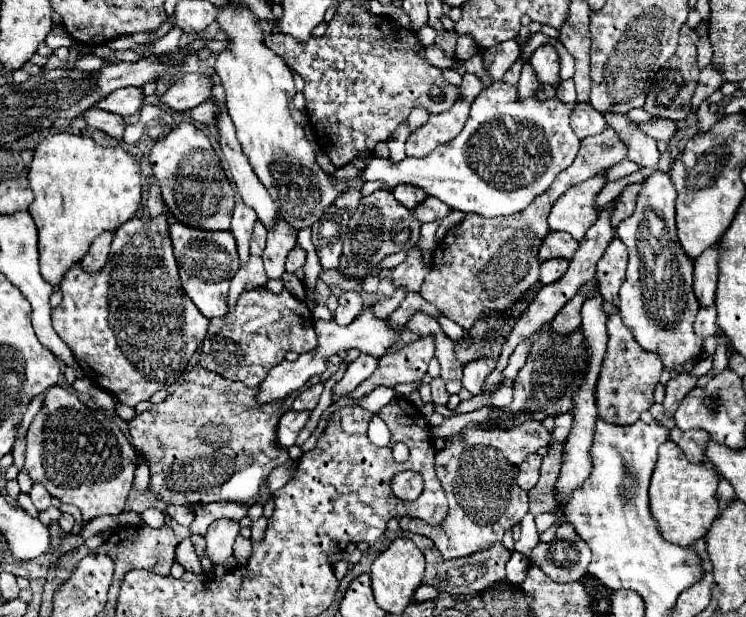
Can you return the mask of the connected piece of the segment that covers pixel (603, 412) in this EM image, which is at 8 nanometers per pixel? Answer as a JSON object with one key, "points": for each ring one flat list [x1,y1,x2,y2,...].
{"points":[[618,315,608,317,608,351,602,363,602,377,598,381,598,417,610,423,628,425,640,419,640,413,648,411,654,403,654,387,658,385,662,373,662,361,652,353,646,353,636,339,632,337,630,329,622,325]]}

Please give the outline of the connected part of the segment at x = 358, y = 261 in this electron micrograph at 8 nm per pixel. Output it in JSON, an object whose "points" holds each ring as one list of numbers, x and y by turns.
{"points":[[378,189,372,195,360,199,356,213,350,217,346,239,348,243,344,243,344,257,348,265,340,273,350,273,360,281,370,271,370,267,378,265,386,255,408,251,412,245,416,245,420,239,420,223,410,217,410,211,394,199,392,191]]}

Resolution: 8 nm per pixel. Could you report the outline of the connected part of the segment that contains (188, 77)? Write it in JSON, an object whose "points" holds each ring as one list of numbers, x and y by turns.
{"points":[[184,73,162,97,160,103,170,111,190,111,212,95,212,79,200,73]]}

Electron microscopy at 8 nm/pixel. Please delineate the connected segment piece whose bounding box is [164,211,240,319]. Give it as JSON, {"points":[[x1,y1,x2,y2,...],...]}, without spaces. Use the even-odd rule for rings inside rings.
{"points":[[164,211,168,219,170,229,170,241,174,247,174,255,178,261,178,271,182,279,182,287,186,295,192,299,192,303,198,307,202,315,208,319,224,317,228,313,228,287,238,271,238,253,236,253,236,241,230,231,206,231,196,229,190,225,180,223,170,211]]}

